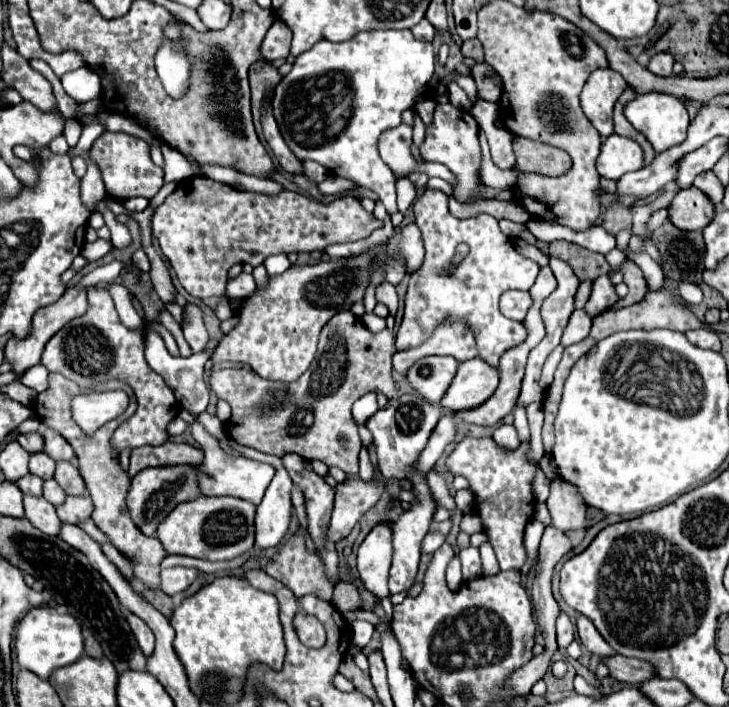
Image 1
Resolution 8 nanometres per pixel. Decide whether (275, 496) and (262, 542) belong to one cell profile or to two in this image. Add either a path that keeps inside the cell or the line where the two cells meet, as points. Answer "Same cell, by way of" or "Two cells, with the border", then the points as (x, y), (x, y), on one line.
Same cell, by way of (266, 519)

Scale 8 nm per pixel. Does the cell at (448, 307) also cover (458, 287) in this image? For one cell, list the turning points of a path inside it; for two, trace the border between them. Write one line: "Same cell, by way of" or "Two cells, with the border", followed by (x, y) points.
Same cell, by way of (448, 294)

